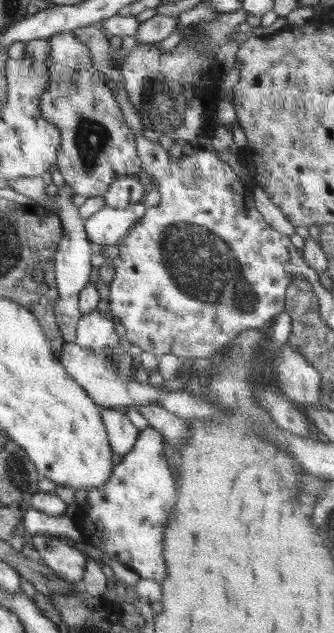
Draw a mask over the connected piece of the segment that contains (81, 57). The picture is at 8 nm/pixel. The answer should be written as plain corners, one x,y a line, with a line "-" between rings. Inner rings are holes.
72,31
51,35
46,39
50,43
50,63
68,64
72,69
94,67
90,59
90,49
80,41

